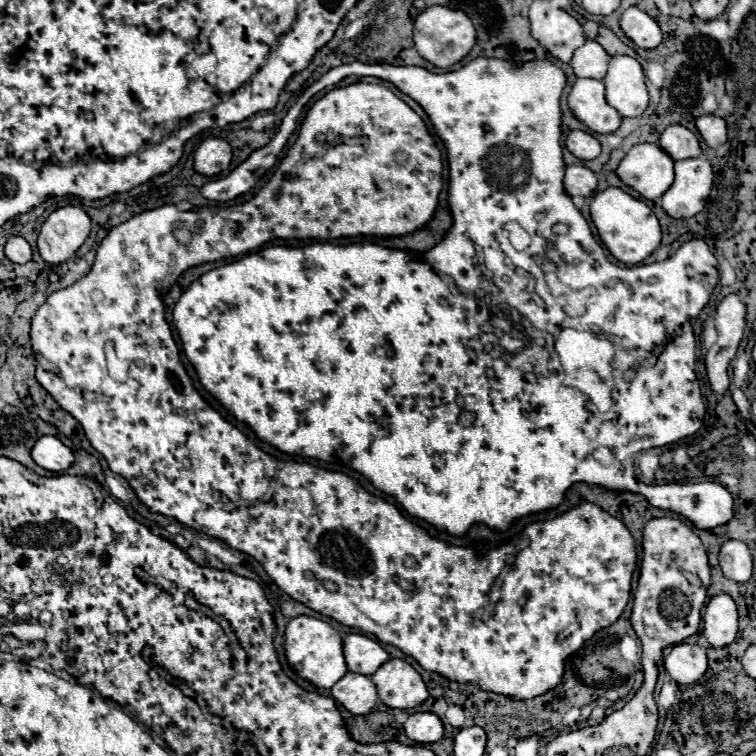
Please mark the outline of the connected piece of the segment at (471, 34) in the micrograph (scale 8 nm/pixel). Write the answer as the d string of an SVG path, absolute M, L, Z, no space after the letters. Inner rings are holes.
M430 7L414 21L414 43L424 59L446 69L470 53L476 43L476 29L464 11L452 11L452 7Z

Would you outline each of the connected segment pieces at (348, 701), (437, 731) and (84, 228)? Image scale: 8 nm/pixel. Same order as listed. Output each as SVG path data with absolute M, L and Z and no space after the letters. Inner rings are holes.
M346 673L334 687L332 697L354 715L366 715L378 705L376 685L368 675Z
M420 711L408 717L408 721L404 723L404 731L416 743L434 743L442 739L444 723L436 713Z
M66 205L52 211L38 235L40 257L48 263L68 261L90 235L92 221L80 207Z

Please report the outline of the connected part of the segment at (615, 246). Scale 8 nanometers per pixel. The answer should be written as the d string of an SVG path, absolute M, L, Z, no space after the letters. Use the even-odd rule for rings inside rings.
M608 187L604 191L598 191L590 203L590 215L610 255L626 265L642 263L660 245L662 231L652 209L644 201L622 191L620 187Z

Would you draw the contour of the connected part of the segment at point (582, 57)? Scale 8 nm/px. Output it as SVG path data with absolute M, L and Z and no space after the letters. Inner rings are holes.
M588 39L582 47L574 51L574 57L570 65L574 67L576 77L592 77L592 79L604 79L606 69L608 69L610 55L606 49L598 43Z

